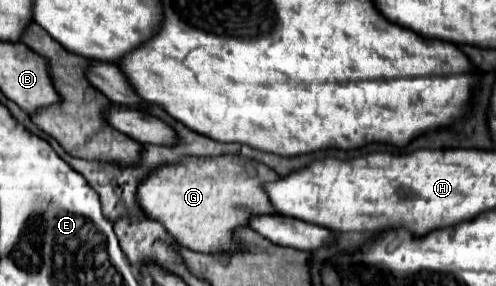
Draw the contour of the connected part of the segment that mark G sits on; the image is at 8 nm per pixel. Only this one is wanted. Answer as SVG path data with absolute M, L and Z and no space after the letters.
M246 157L186 159L180 165L164 167L146 177L138 189L138 205L150 219L160 221L182 247L218 253L220 249L232 249L232 229L248 227L248 221L256 215L278 213L264 189L266 183L278 179L278 173Z

